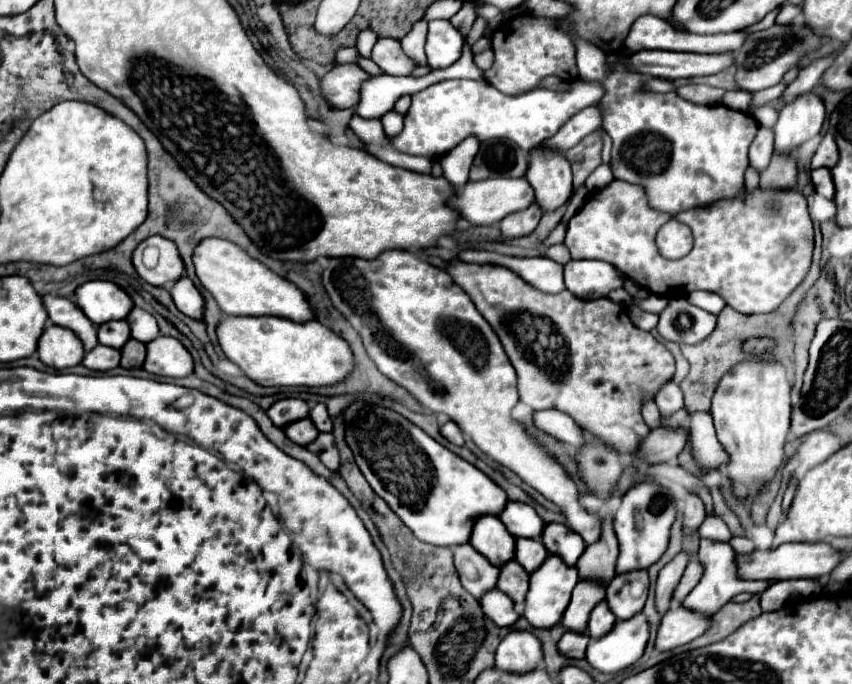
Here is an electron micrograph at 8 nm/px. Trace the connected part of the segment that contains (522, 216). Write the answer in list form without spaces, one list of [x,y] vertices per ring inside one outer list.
[[[534,202],[532,206],[528,206],[528,210],[520,210],[516,214],[508,214],[508,218],[504,218],[500,222],[500,232],[506,238],[526,236],[526,234],[530,234],[538,226],[540,216],[542,216],[542,210]]]

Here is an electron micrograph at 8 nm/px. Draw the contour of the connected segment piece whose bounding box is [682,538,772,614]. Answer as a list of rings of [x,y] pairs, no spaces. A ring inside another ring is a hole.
[[[700,538],[700,548],[696,554],[696,560],[702,560],[704,566],[704,574],[700,578],[700,582],[692,588],[692,592],[686,596],[686,600],[682,602],[684,606],[688,606],[690,610],[698,610],[704,614],[716,614],[720,606],[724,606],[732,596],[740,594],[740,592],[750,592],[750,594],[762,594],[772,582],[760,582],[760,580],[738,580],[736,578],[736,554],[732,550],[730,544],[726,542],[716,542],[716,540],[708,540],[708,538]]]

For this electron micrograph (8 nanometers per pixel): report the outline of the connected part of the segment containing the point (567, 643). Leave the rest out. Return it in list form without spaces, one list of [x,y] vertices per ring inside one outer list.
[[[568,630],[560,642],[558,642],[558,648],[562,654],[568,654],[570,658],[584,658],[584,650],[588,646],[588,634],[580,632],[580,634],[574,634],[572,630]]]

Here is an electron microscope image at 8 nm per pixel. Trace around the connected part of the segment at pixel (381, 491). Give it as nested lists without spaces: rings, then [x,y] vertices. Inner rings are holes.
[[[362,400],[352,402],[344,408],[344,426],[346,426],[346,442],[350,450],[354,452],[354,460],[372,486],[372,490],[386,500],[386,504],[398,514],[398,518],[414,532],[414,536],[422,542],[434,544],[434,546],[458,546],[466,544],[474,526],[474,520],[482,514],[500,514],[502,508],[508,502],[506,492],[494,484],[484,472],[480,472],[470,462],[462,460],[442,444],[438,444],[434,438],[424,434],[416,424],[408,422],[398,412],[384,408],[384,406],[372,406]]]

